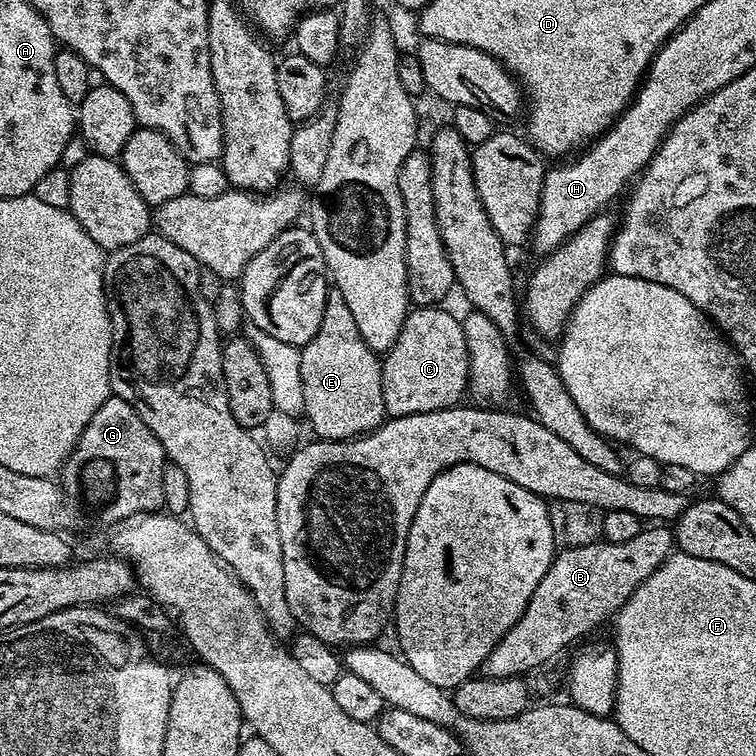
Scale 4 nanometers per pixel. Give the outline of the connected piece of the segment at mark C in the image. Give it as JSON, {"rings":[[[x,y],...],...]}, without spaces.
{"rings":[[[416,306],[409,311],[394,346],[383,353],[380,365],[384,411],[389,417],[454,408],[463,401],[460,399],[469,391],[469,359],[461,321],[459,315],[447,312],[444,306]]]}

